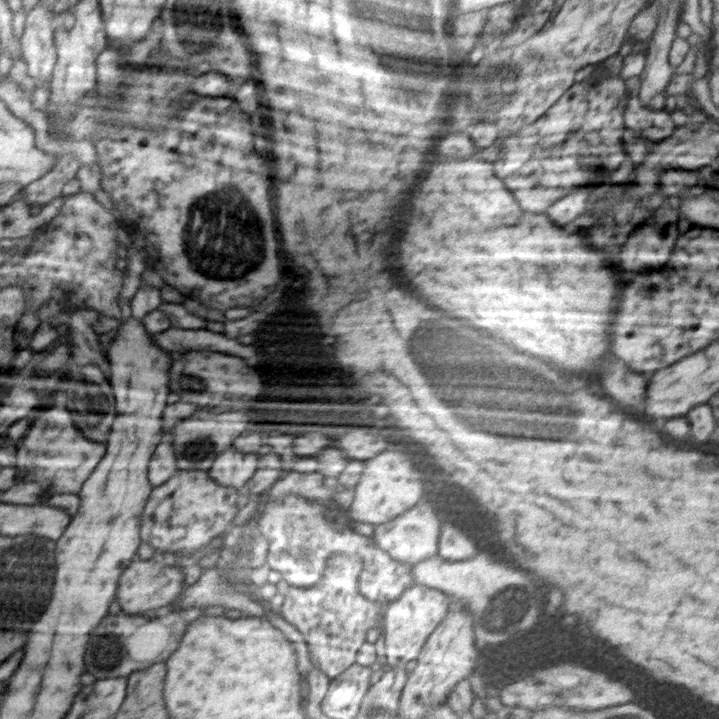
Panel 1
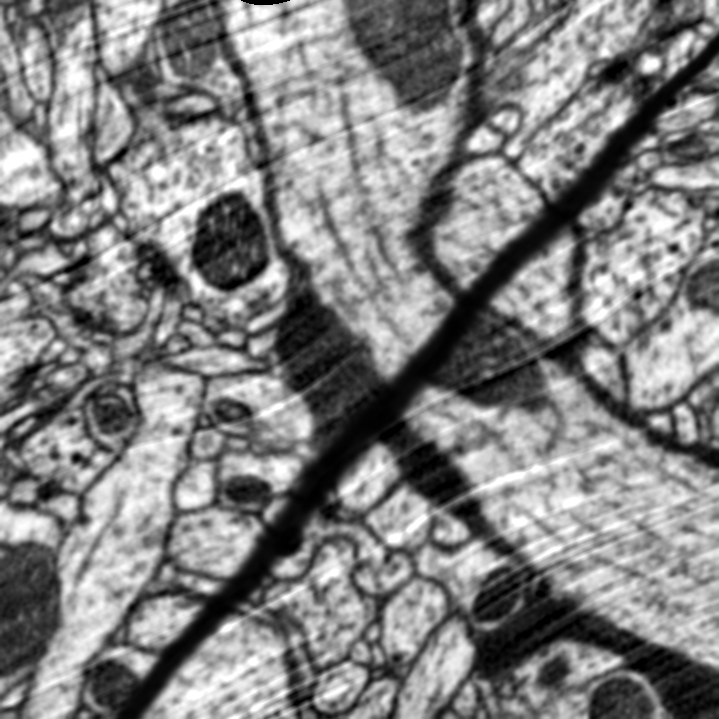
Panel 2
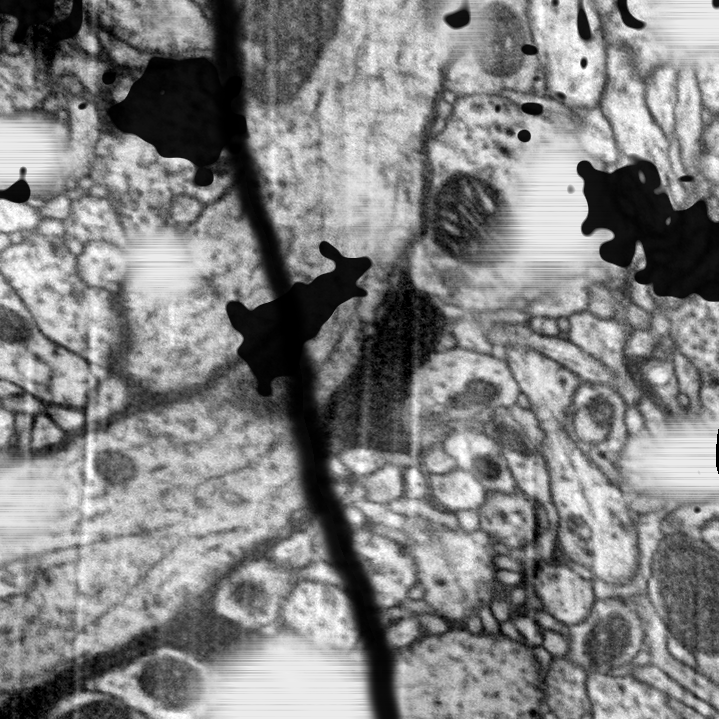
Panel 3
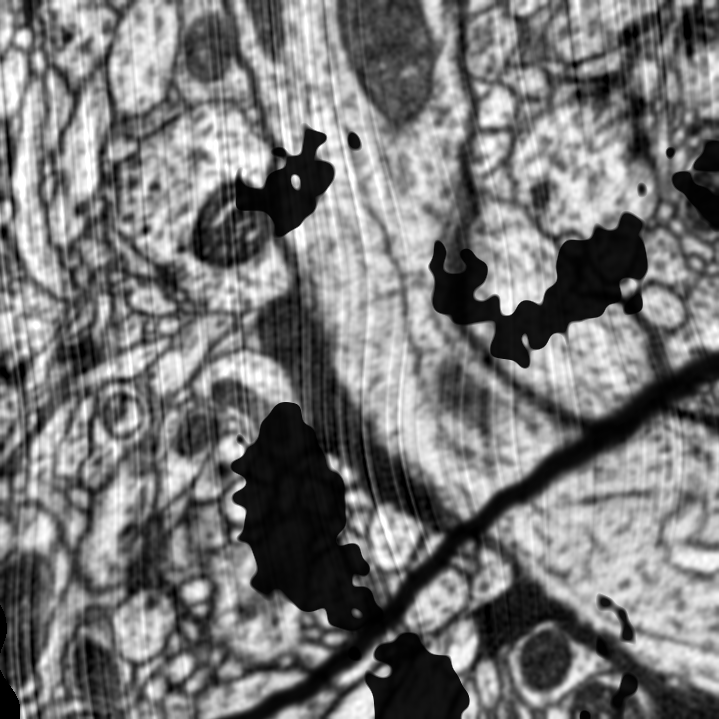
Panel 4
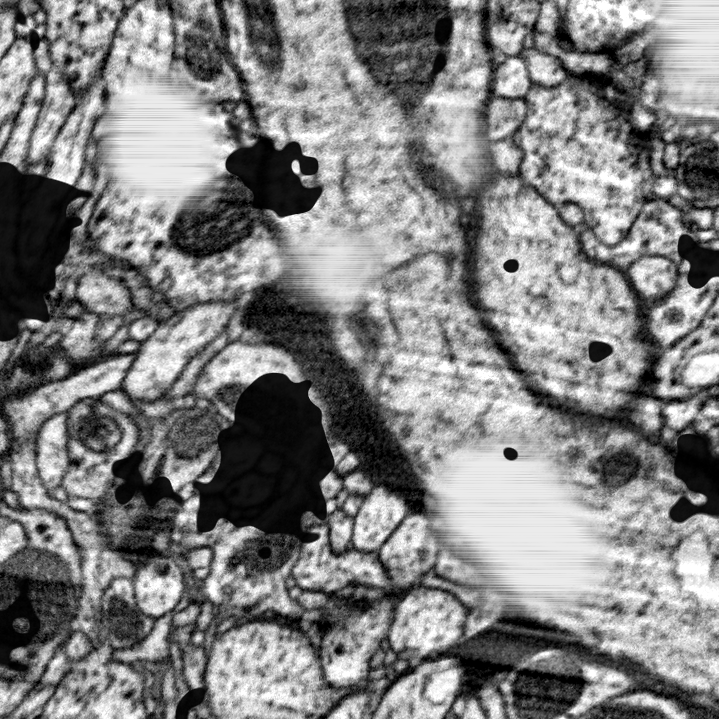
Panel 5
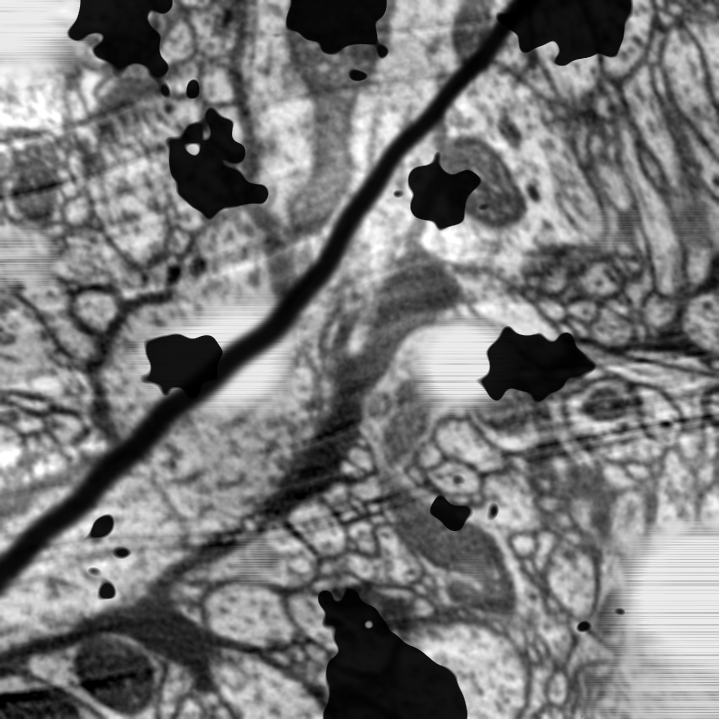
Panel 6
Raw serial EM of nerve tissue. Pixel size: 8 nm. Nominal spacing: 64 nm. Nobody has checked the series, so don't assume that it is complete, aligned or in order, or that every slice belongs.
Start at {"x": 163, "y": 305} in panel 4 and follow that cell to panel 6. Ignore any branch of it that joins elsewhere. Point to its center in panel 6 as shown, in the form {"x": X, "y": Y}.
{"x": 602, "y": 280}

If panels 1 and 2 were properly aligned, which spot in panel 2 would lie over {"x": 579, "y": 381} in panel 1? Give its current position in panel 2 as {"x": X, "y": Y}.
{"x": 549, "y": 347}

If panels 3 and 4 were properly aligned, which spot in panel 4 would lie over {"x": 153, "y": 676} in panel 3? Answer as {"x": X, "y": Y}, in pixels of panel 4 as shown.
{"x": 558, "y": 651}

